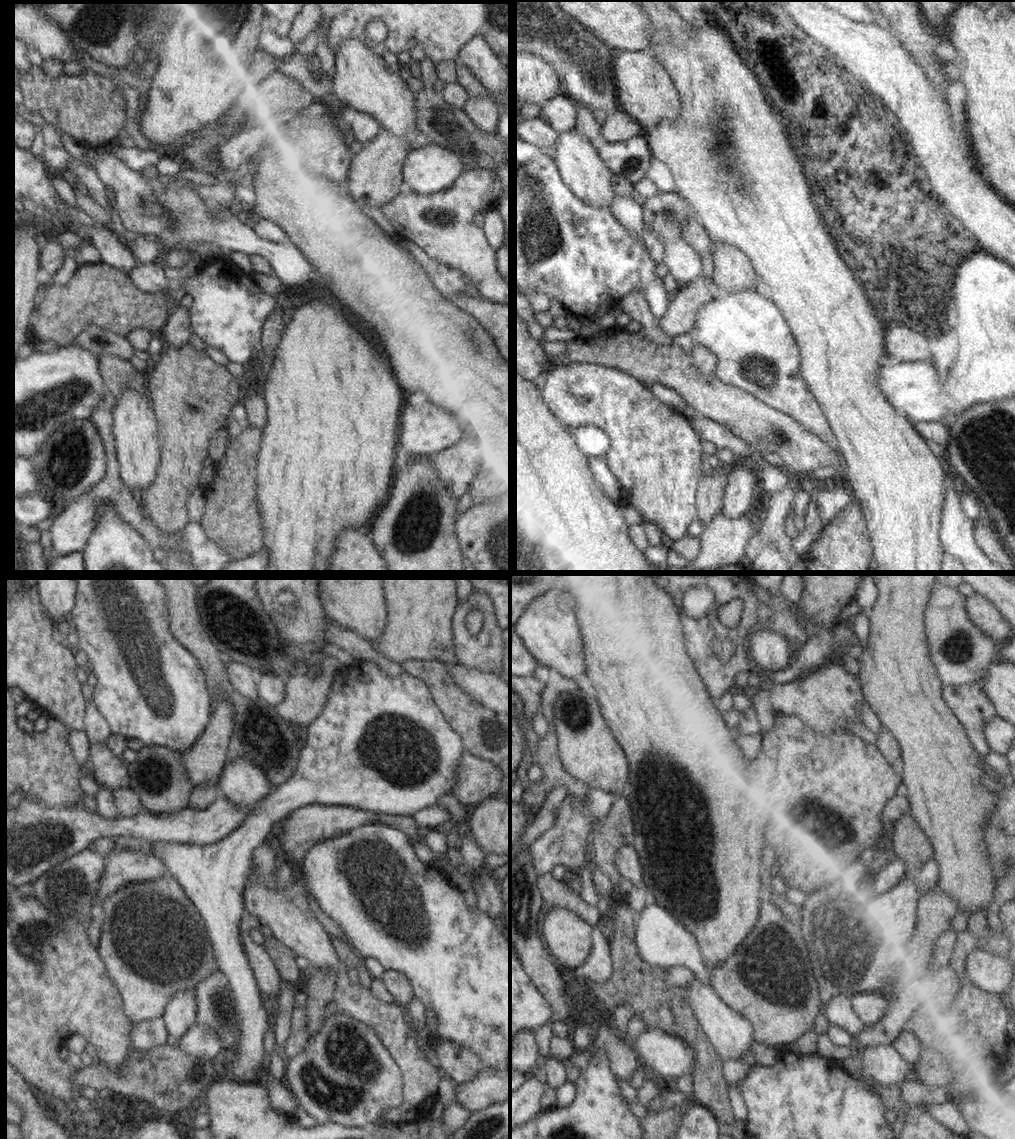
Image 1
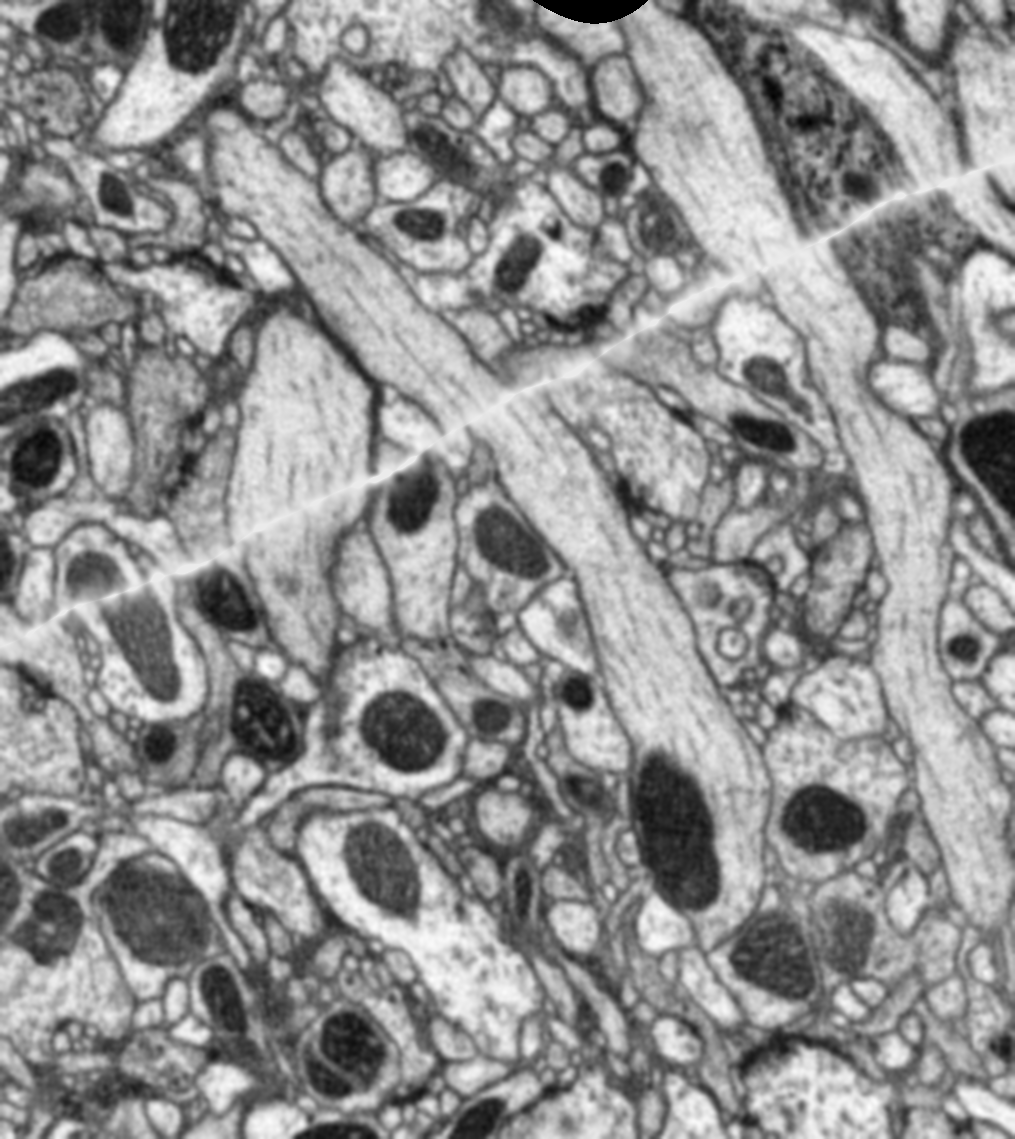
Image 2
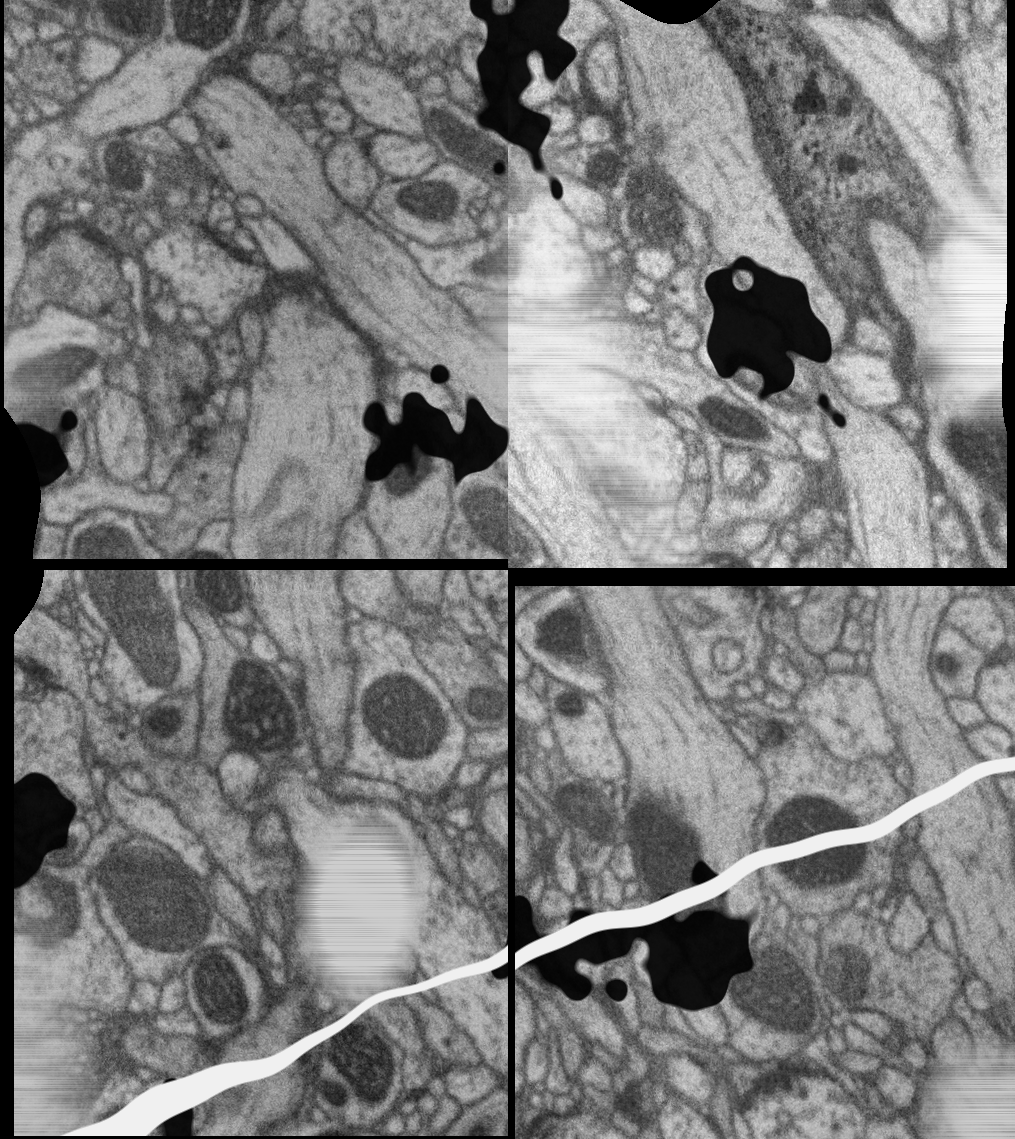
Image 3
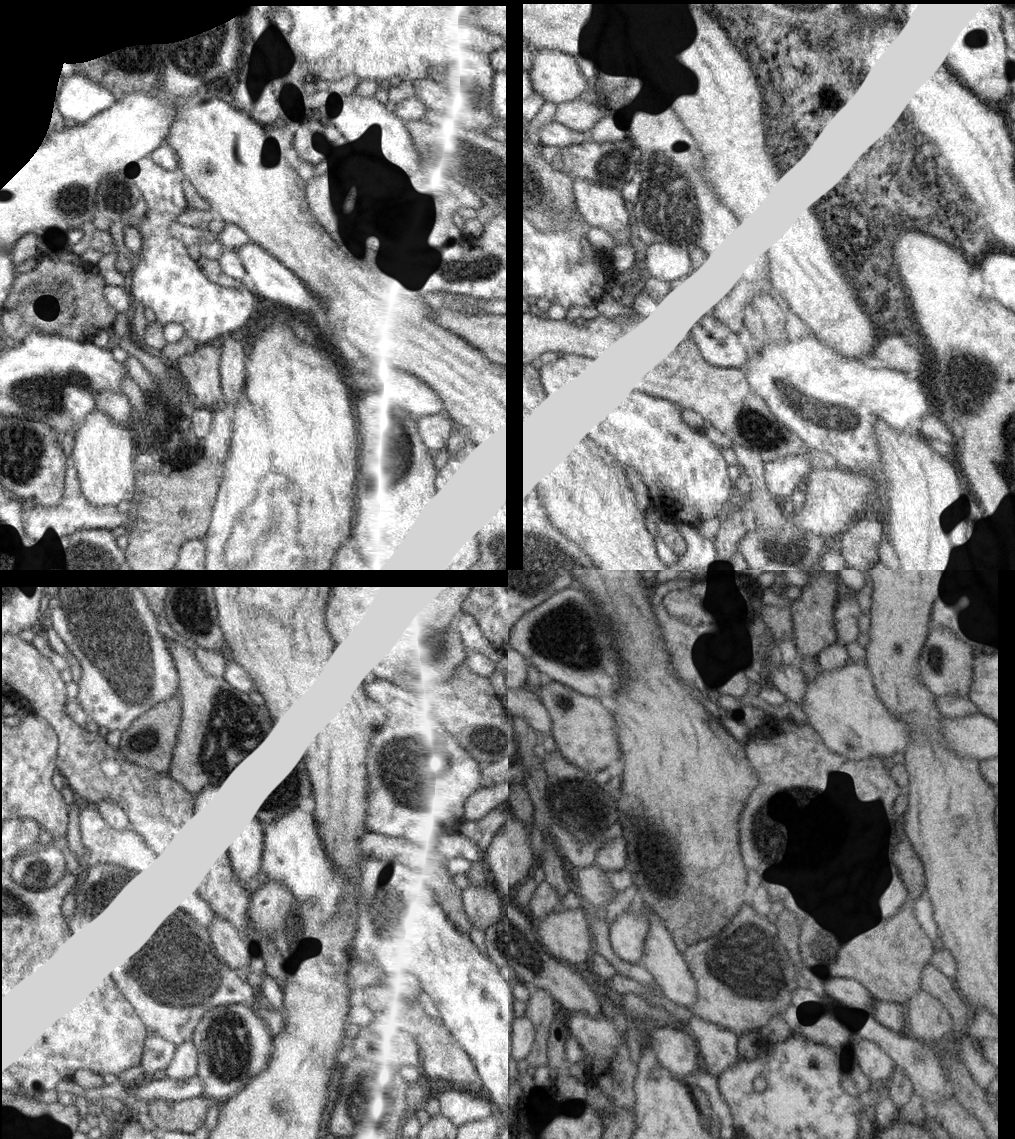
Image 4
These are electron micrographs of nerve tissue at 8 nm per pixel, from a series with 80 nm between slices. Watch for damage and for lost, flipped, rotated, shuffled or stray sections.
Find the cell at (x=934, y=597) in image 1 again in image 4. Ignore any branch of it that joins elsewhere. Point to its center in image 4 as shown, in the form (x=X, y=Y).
(x=946, y=663)

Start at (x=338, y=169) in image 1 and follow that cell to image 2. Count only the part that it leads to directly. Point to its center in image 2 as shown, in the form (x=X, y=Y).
(x=293, y=144)

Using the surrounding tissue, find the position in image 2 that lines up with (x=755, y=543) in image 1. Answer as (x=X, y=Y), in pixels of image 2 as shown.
(x=758, y=543)

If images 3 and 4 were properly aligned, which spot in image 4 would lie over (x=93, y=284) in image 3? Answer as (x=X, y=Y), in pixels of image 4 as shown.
(x=79, y=309)

